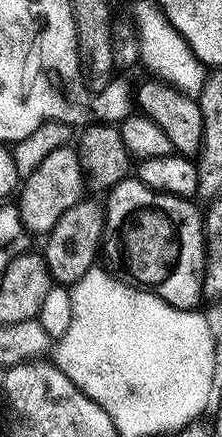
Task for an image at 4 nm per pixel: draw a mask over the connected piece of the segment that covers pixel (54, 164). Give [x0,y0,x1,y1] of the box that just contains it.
[16,145,84,236]

